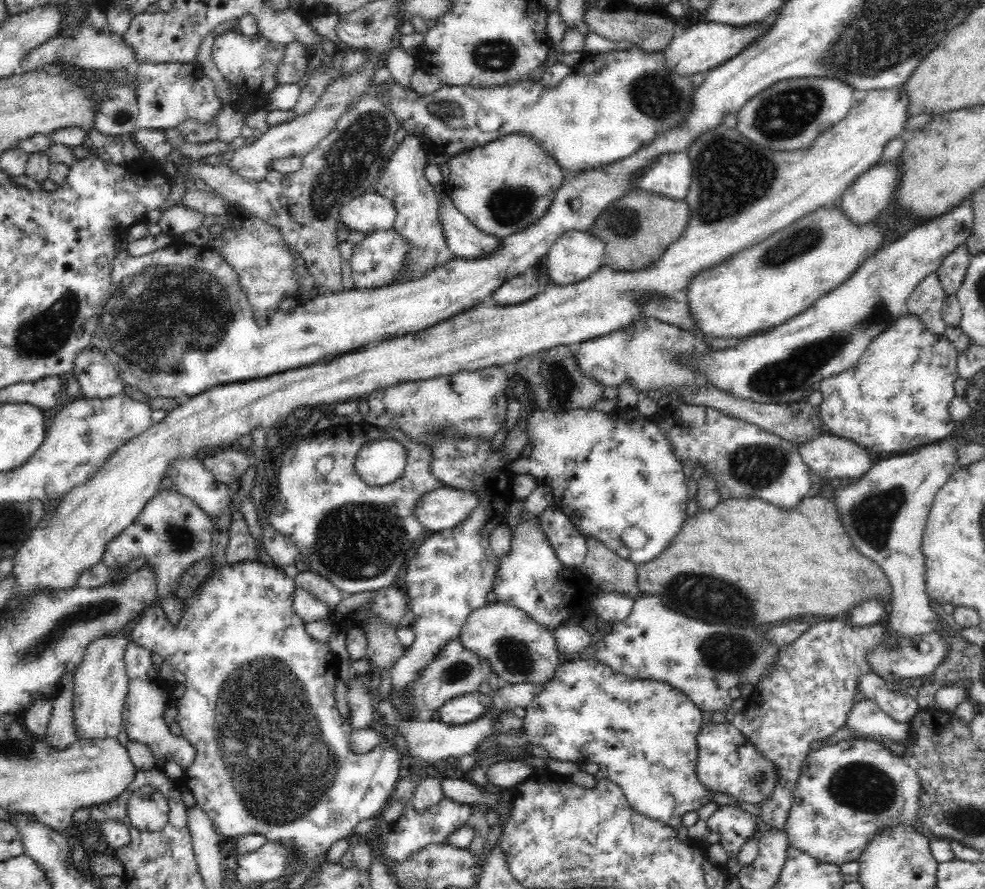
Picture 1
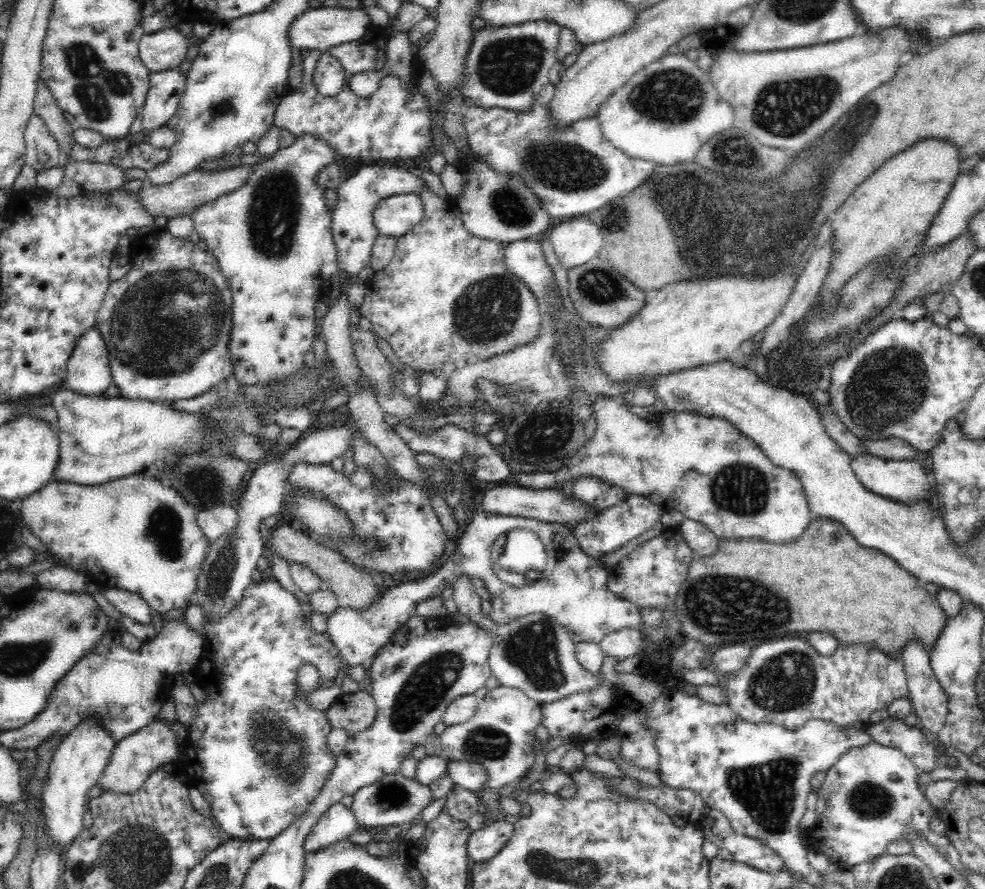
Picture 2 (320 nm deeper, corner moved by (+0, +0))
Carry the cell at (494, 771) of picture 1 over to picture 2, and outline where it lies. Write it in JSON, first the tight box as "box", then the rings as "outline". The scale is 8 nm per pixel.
{"box":[445,760,486,793],"outline":[[[448,760],[445,772],[452,779],[453,786],[473,793],[478,793],[486,782],[486,769],[477,762]]]}

